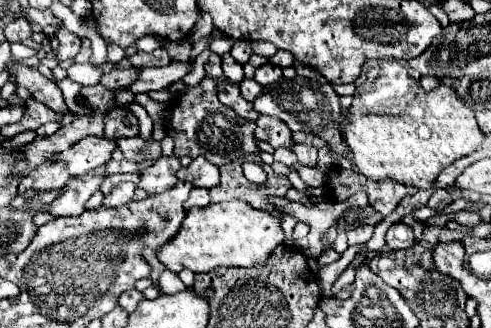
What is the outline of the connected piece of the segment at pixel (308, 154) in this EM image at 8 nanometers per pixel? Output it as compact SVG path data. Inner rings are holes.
M292 143L292 145L290 145L290 151L294 151L294 155L298 157L298 161L304 163L304 165L314 165L314 163L316 163L318 149L312 147L312 145L306 145L306 143Z

